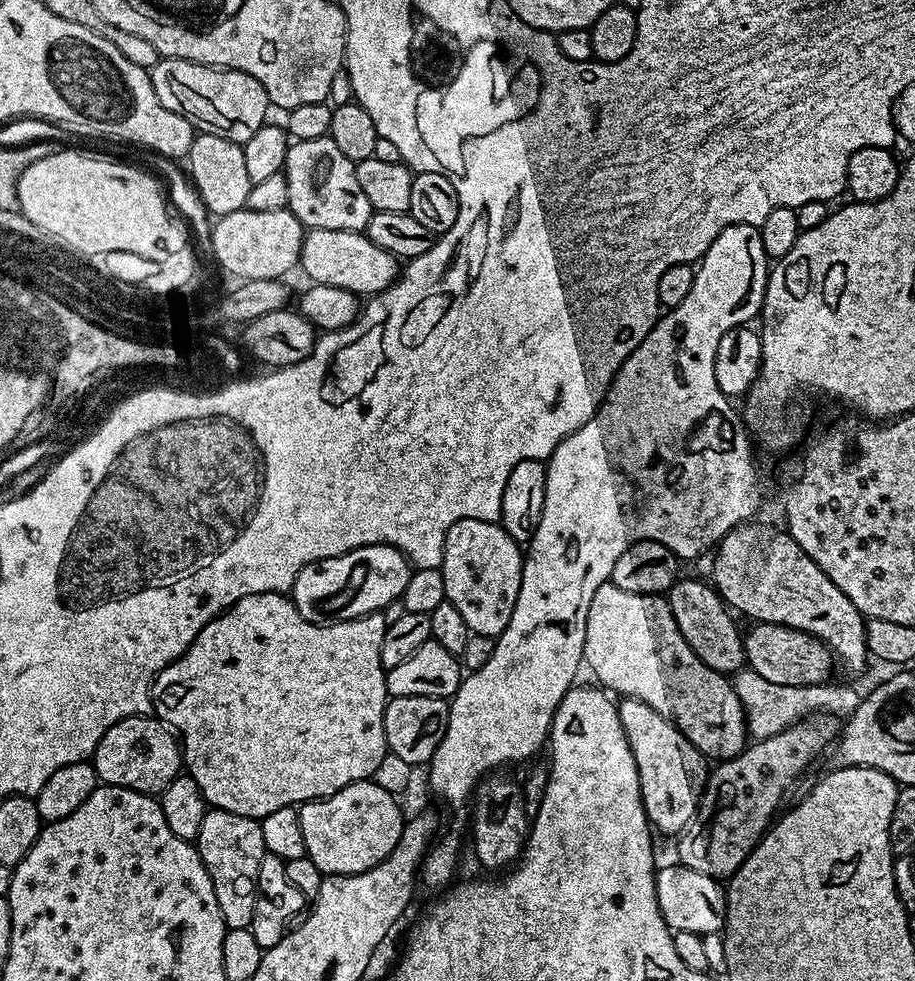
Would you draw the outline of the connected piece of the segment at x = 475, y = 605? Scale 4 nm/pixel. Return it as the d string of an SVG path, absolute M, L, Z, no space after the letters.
M462 518L450 526L444 543L444 561L440 564L440 571L446 582L445 601L462 614L469 633L477 636L500 636L506 626L510 626L510 618L514 614L514 606L518 602L518 590L522 586L522 570L524 569L525 553L521 545L514 538L510 538L508 531L499 523L478 518Z

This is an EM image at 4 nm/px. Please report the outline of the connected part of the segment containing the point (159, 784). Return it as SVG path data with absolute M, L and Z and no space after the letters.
M131 716L119 720L102 738L96 753L90 757L100 784L113 784L135 792L159 794L182 772L182 748L177 737L161 721L147 716Z

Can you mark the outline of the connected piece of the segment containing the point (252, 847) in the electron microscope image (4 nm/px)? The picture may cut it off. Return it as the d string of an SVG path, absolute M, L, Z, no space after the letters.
M221 808L205 811L202 830L196 836L195 845L214 882L214 894L218 898L218 910L222 910L225 929L251 928L256 901L258 866L262 866L264 843L260 820L242 814L230 814Z

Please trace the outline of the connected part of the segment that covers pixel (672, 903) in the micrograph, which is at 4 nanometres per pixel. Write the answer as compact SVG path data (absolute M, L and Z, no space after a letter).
M673 862L659 869L656 873L656 897L658 910L673 933L689 932L705 936L711 932L720 932L724 919L728 916L728 898L721 881L714 876L698 874L685 864Z

